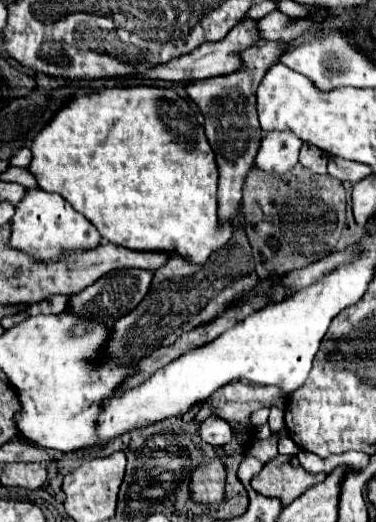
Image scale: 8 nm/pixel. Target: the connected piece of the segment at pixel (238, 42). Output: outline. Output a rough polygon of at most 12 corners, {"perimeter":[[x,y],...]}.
{"perimeter":[[243,19],[225,39],[141,79],[195,81],[241,69],[241,51],[261,41],[257,21]]}

